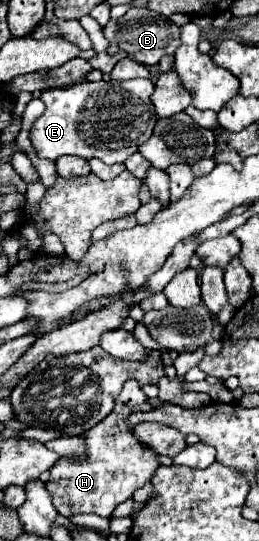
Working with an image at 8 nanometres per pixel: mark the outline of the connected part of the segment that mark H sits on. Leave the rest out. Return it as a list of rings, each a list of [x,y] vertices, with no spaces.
[[[126,383],[122,397],[118,397],[118,407],[114,407],[114,411],[102,423],[98,423],[98,427],[86,431],[86,457],[60,457],[50,469],[46,489],[50,491],[60,515],[72,517],[80,513],[94,513],[100,517],[110,517],[120,503],[132,499],[136,489],[152,481],[156,469],[160,467],[158,453],[144,445],[126,425],[126,419],[134,413],[134,407],[146,401],[148,397],[138,387],[138,383]]]

